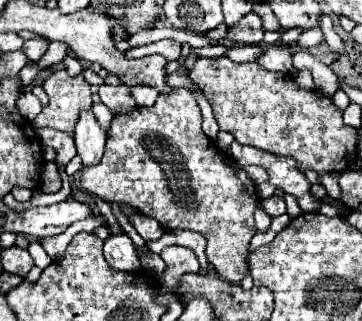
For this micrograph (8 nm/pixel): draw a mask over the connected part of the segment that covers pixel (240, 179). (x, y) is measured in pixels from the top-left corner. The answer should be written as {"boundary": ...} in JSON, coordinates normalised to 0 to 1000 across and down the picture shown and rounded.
{"boundary":[[[481,274],[470,293],[442,293],[414,336],[376,336],[359,355],[320,355],[293,436],[293,474],[265,517],[227,530],[227,586],[293,629],[348,629],[398,673],[431,679],[453,717],[536,717],[552,723],[575,766],[569,804],[608,866],[657,885],[685,847],[685,760],[707,729],[702,654],[713,642],[707,573],[646,511],[624,511],[591,442],[558,405],[552,336],[514,274]]]}

